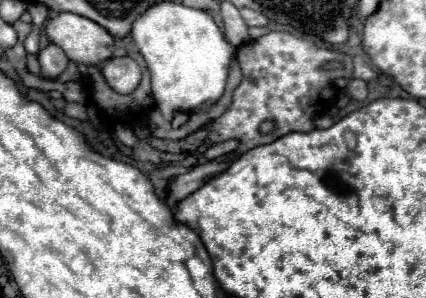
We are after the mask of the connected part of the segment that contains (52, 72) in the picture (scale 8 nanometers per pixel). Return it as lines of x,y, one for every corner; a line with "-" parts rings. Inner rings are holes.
48,44
44,50
40,50
38,60
40,60
44,80
58,80
58,76
66,70
66,66
70,62
68,56
64,54
64,50
56,44

